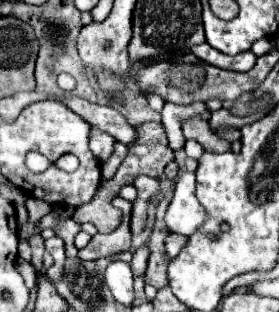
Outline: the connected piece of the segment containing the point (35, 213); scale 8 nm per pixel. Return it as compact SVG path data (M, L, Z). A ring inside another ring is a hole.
M26 200L26 210L30 214L30 222L38 222L42 216L46 216L52 210L52 206L44 204L42 200Z

